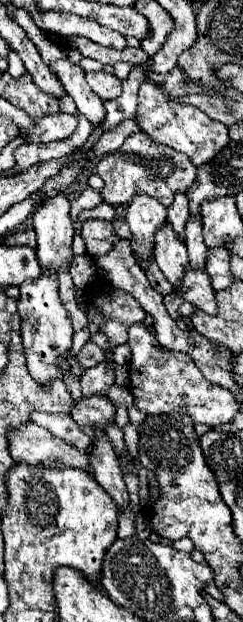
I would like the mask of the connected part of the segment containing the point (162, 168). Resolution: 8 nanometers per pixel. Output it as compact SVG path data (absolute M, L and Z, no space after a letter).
M142 131L130 135L124 141L122 149L102 157L96 163L96 173L104 181L104 189L100 193L110 205L130 203L136 193L142 193L158 199L164 207L168 207L174 201L174 193L186 193L186 189L196 181L196 167L186 155L162 143L156 143L150 135Z

